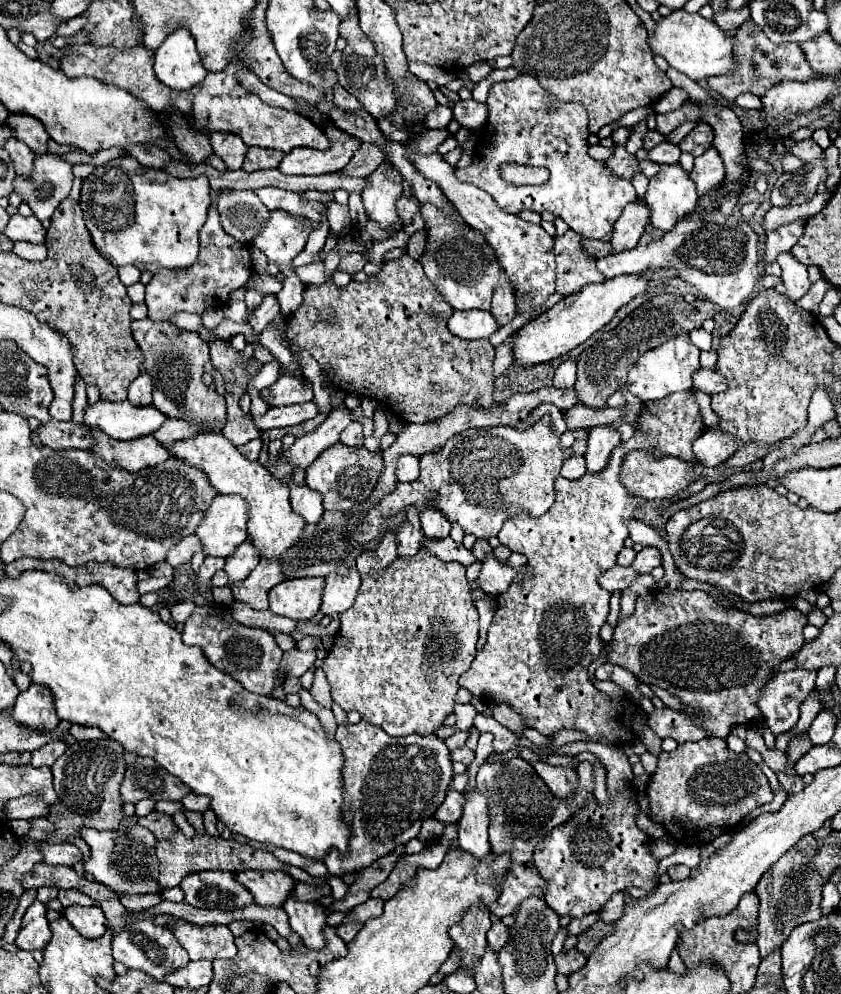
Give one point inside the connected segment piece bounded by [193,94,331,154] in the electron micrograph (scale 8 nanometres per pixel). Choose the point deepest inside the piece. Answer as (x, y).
(259, 124)

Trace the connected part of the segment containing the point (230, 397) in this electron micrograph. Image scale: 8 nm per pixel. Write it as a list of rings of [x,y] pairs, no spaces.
[[[240,393],[227,394],[227,424],[223,428],[223,436],[229,438],[235,446],[243,446],[249,440],[259,436],[259,430],[253,426],[253,422],[249,420],[249,414],[243,414],[239,408]]]

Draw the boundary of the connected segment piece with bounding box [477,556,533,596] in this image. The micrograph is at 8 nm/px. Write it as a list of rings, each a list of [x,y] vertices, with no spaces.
[[[487,556],[487,560],[483,562],[483,568],[481,568],[481,574],[477,578],[479,582],[479,588],[485,592],[485,594],[503,594],[509,584],[513,582],[515,576],[525,576],[525,574],[533,574],[533,568],[529,566],[521,566],[521,568],[511,568],[511,566],[501,566],[497,562],[495,556]]]

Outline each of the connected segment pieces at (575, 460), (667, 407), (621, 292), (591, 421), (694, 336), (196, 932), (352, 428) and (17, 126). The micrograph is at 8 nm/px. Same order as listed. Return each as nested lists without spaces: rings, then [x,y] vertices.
[[[571,456],[565,460],[563,468],[561,468],[561,476],[569,478],[569,480],[577,480],[585,474],[585,458],[583,456]]]
[[[686,391],[665,396],[665,400],[647,402],[645,410],[641,412],[641,416],[637,420],[637,430],[641,430],[647,436],[641,450],[649,452],[653,458],[675,456],[675,458],[681,458],[681,460],[693,464],[695,458],[693,458],[691,446],[693,446],[693,440],[697,440],[697,436],[701,436],[701,432],[705,432],[705,424],[703,424],[701,410],[697,406],[693,393]]]
[[[629,274],[629,276],[615,276],[611,280],[605,280],[603,284],[589,284],[581,288],[577,294],[565,296],[559,304],[555,304],[541,316],[529,320],[513,336],[513,364],[521,368],[531,368],[549,362],[553,358],[559,358],[563,354],[569,354],[569,350],[583,344],[593,332],[609,324],[615,312],[627,302],[631,302],[637,294],[645,292],[645,288],[647,288],[645,278]]]
[[[575,404],[575,408],[565,412],[565,422],[569,430],[579,430],[579,428],[593,428],[597,424],[613,424],[621,416],[625,416],[625,406],[623,408],[609,408],[605,406],[603,410],[593,410],[583,404]]]
[[[697,328],[697,330],[689,332],[689,338],[699,350],[711,350],[711,334],[705,332],[703,328]]]
[[[191,922],[169,924],[179,940],[179,944],[187,950],[191,960],[215,960],[215,958],[233,958],[237,954],[237,946],[233,942],[233,934],[227,926],[207,924],[197,926]]]
[[[353,420],[345,432],[341,432],[341,438],[339,438],[343,444],[347,446],[363,446],[363,430],[361,430],[361,422],[359,420]]]
[[[11,114],[7,118],[7,126],[11,128],[13,136],[17,140],[25,142],[35,154],[45,154],[47,152],[49,134],[45,132],[43,124],[37,118],[25,116],[25,114]]]

